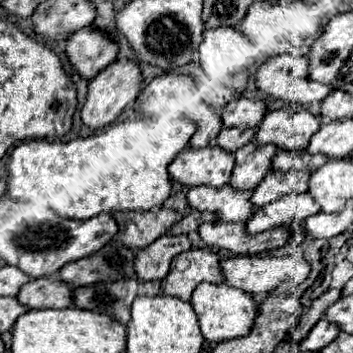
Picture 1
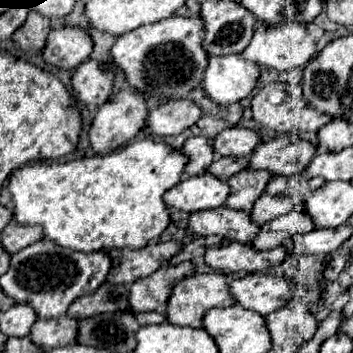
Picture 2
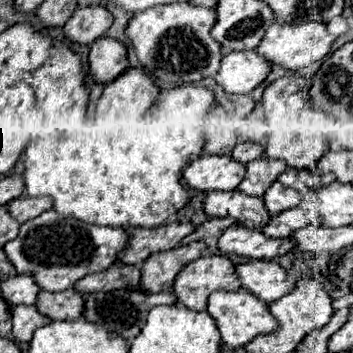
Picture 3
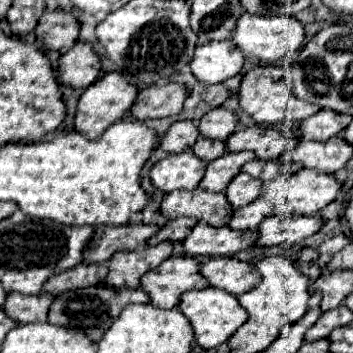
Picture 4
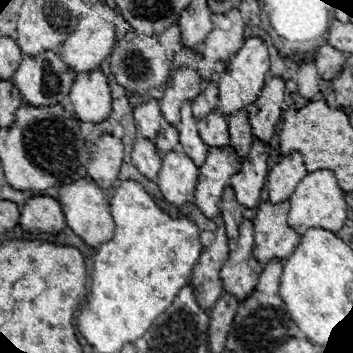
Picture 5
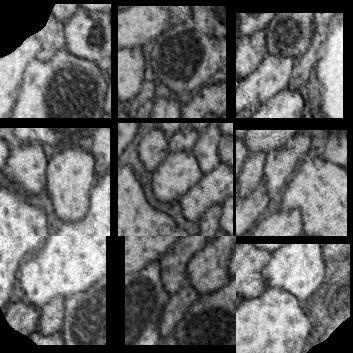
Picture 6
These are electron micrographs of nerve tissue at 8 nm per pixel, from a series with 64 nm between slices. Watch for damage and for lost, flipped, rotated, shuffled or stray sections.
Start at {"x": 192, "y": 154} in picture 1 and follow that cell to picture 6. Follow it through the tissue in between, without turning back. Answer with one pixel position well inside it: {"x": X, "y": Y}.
{"x": 179, "y": 173}

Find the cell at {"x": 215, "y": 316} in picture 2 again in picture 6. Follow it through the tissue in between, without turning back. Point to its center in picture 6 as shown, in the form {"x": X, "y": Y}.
{"x": 299, "y": 266}

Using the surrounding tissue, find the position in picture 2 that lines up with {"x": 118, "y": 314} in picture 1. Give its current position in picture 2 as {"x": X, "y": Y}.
{"x": 125, "y": 343}

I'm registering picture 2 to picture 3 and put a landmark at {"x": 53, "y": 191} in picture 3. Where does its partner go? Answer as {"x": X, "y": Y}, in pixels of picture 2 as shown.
{"x": 36, "y": 222}

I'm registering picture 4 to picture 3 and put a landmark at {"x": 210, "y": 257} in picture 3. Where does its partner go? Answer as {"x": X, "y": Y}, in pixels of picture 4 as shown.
{"x": 182, "y": 255}

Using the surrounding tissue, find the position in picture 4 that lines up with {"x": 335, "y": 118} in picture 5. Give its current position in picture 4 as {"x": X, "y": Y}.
{"x": 301, "y": 295}

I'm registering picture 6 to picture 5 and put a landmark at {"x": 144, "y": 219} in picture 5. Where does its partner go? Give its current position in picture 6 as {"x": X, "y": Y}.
{"x": 128, "y": 199}

